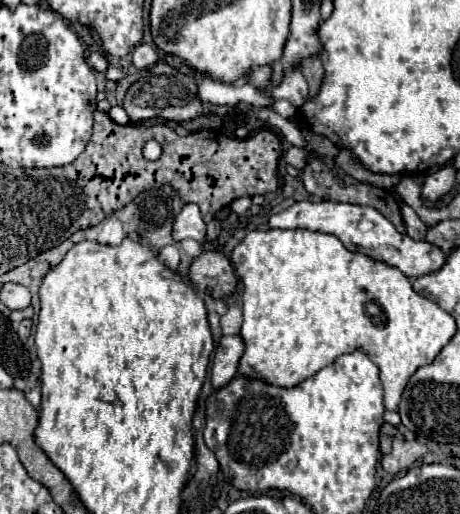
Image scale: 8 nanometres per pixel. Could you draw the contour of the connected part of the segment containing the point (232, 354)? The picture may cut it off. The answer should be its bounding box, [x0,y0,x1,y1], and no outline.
[212,336,244,390]

